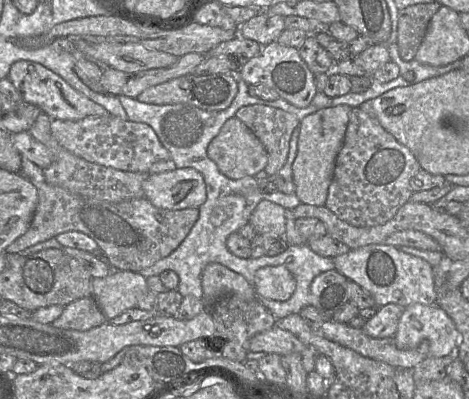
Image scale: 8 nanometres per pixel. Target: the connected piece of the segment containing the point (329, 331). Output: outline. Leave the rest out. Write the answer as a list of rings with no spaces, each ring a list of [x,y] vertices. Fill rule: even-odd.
[[[326,319],[319,330],[325,338],[395,369],[413,369],[428,357],[430,348],[429,341],[423,340],[415,349],[401,350],[397,348],[394,337],[372,338],[363,329],[355,329],[332,319]]]

